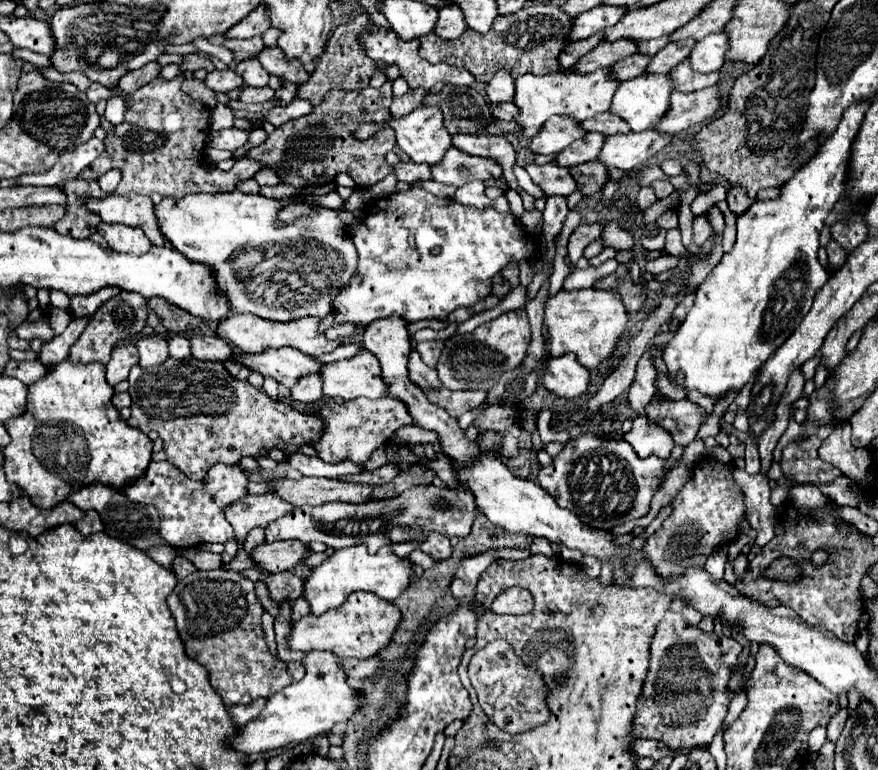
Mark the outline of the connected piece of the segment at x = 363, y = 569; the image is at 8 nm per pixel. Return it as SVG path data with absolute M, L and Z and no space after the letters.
M358 544L358 546L344 548L344 550L336 550L320 566L312 568L310 576L304 580L302 596L304 596L304 600L308 600L310 614L320 616L326 610L338 608L356 590L372 592L372 594L392 602L408 588L410 578L412 578L412 564L398 558L398 556L394 556L388 546L380 548L372 556L372 554L368 554L364 544Z

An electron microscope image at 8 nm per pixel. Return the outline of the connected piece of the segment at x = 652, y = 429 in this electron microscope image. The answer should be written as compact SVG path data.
M646 416L634 418L634 426L624 434L624 440L636 450L640 458L648 458L654 454L660 460L666 460L674 448L672 436L662 426L652 424Z

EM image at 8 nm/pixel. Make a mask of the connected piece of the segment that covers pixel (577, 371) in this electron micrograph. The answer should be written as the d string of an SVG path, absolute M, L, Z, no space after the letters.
M550 356L542 372L544 388L562 398L576 398L586 394L588 378L588 370L576 360L576 356Z

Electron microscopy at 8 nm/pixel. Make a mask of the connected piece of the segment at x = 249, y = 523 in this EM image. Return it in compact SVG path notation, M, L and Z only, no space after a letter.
M266 492L260 496L244 496L244 500L236 500L236 504L224 508L224 516L238 536L238 548L242 548L244 538L252 528L266 528L272 520L292 512L292 508L294 506L288 502Z

